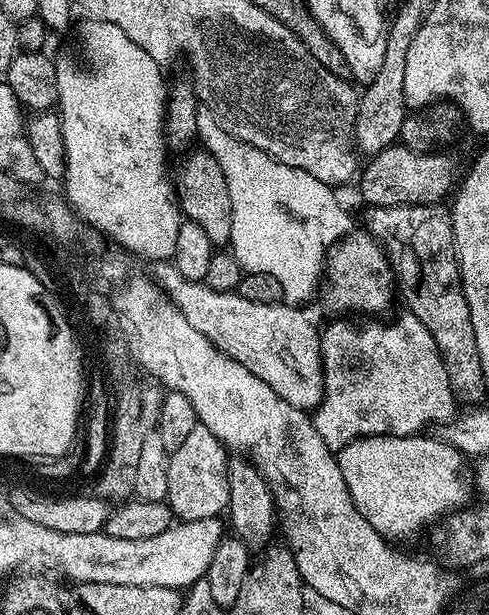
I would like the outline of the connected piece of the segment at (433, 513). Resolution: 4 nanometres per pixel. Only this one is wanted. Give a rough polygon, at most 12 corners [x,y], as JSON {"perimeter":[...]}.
{"perimeter":[[440,436],[336,450],[355,507],[390,543],[470,504]]}

